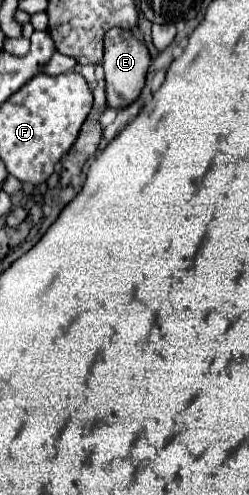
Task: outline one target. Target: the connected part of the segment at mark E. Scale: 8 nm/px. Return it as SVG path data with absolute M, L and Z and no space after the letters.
M118 27L110 29L104 37L104 59L102 59L102 67L106 73L106 97L108 97L108 105L110 107L124 107L130 105L138 99L142 87L144 87L144 79L146 79L146 71L150 65L150 53L148 47L136 37L134 31L122 31Z

